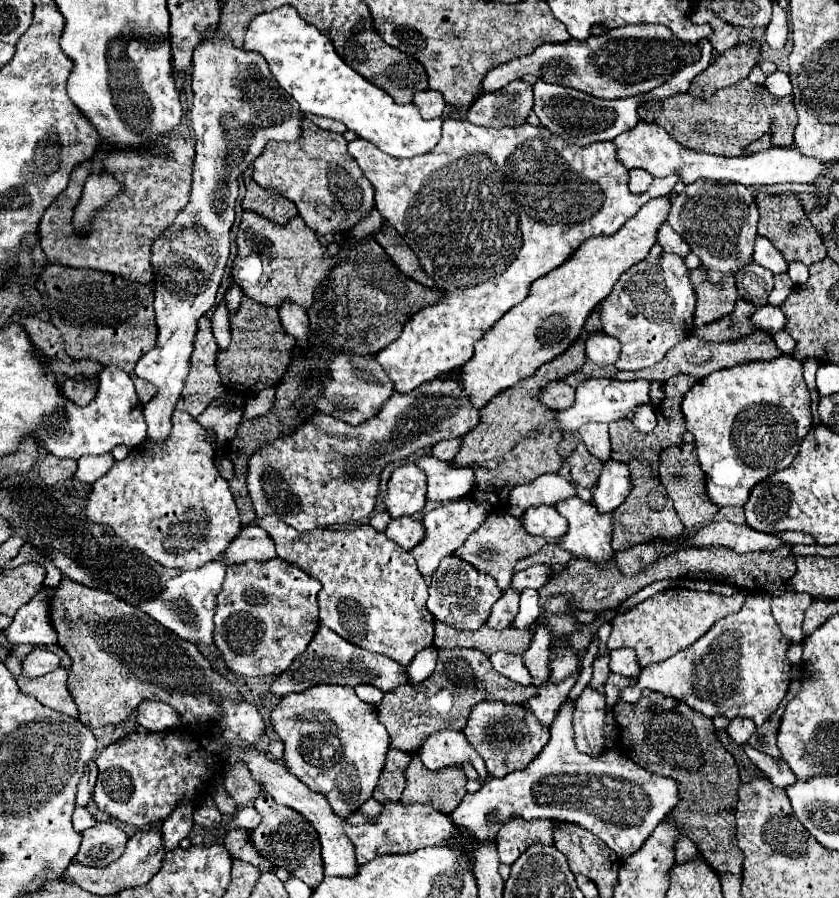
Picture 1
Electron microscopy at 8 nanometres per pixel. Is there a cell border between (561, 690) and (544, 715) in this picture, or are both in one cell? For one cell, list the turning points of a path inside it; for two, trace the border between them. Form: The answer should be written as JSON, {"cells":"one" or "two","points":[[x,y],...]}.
{"cells":"one","points":[[540,712],[542,717]]}

